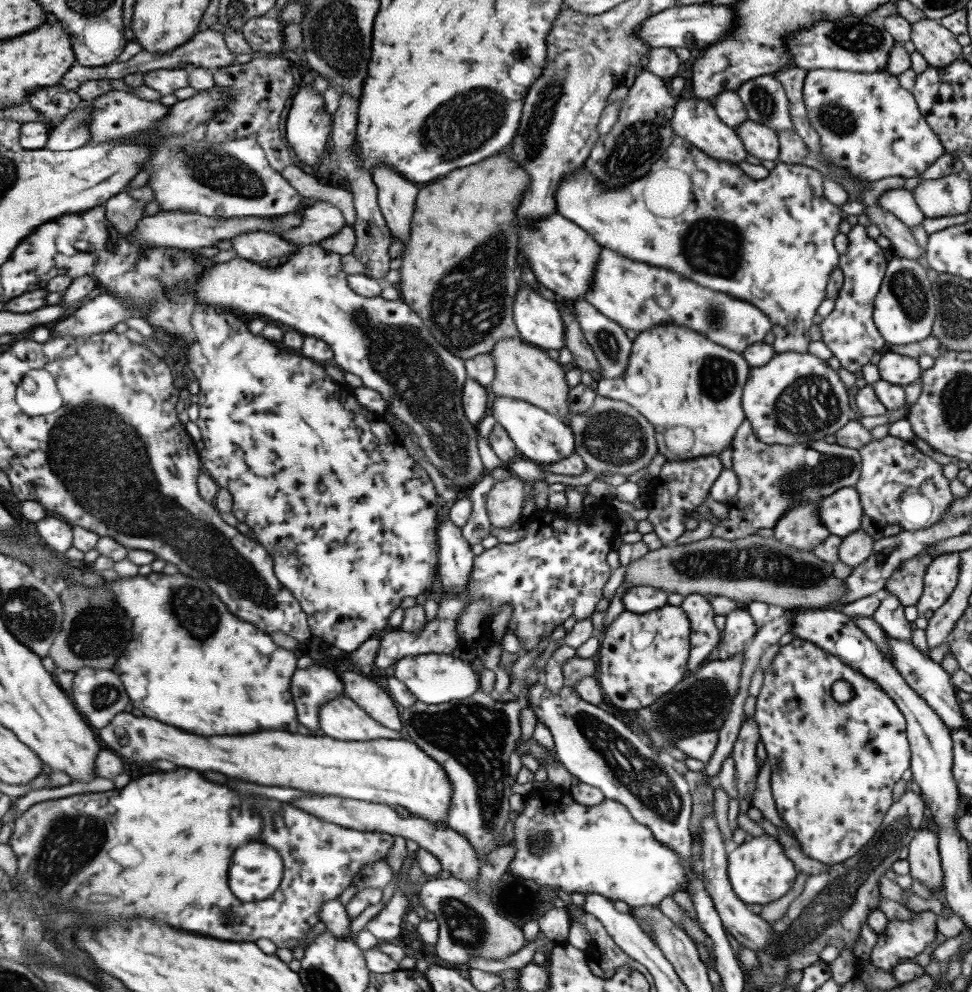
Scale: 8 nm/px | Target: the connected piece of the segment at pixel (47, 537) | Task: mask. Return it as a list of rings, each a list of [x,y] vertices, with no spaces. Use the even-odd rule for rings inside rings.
[[[59,516],[41,520],[39,522],[39,528],[35,532],[41,538],[41,542],[45,542],[47,548],[51,548],[57,554],[63,554],[71,546],[75,546],[73,526],[71,524],[65,524],[65,520],[59,518]]]

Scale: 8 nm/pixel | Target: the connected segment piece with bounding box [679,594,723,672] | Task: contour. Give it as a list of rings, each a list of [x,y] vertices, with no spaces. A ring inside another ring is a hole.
[[[689,594],[683,598],[679,608],[687,614],[689,624],[691,624],[687,672],[693,672],[715,656],[715,648],[721,644],[723,636],[721,636],[721,630],[713,622],[717,614],[713,612],[707,596]]]

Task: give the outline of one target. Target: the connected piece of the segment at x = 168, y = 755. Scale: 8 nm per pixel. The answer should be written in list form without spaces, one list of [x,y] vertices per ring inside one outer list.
[[[121,712],[109,726],[97,730],[99,740],[137,762],[171,760],[179,766],[195,770],[219,770],[247,782],[265,786],[291,786],[299,790],[339,796],[345,800],[361,800],[371,804],[387,804],[405,808],[411,816],[431,824],[447,824],[451,818],[453,784],[441,764],[409,738],[375,742],[345,742],[329,736],[303,736],[281,730],[269,730],[245,736],[199,736],[187,734],[175,726],[167,726],[155,718],[139,718]]]

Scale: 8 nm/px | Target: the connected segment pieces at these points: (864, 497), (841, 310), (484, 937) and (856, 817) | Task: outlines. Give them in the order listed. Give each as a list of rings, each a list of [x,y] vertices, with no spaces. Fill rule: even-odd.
[[[885,436],[861,446],[859,454],[861,474],[853,488],[859,492],[865,516],[869,516],[879,528],[897,524],[903,532],[917,532],[941,522],[949,512],[955,498],[949,492],[949,480],[943,476],[943,466],[921,454],[911,442]]]
[[[853,226],[847,232],[849,246],[839,256],[839,270],[843,274],[843,286],[839,288],[835,296],[835,306],[831,314],[827,314],[821,324],[821,342],[833,352],[833,356],[839,360],[841,368],[855,374],[865,364],[869,364],[871,356],[877,354],[883,348],[883,338],[875,330],[873,324],[873,302],[881,288],[885,268],[887,268],[887,250],[877,246],[875,240],[865,236],[865,226]]]
[[[501,846],[491,854],[487,862],[481,862],[481,878],[477,882],[463,882],[457,878],[441,880],[441,878],[431,878],[419,884],[409,886],[407,896],[413,902],[421,904],[425,912],[433,912],[437,916],[437,922],[441,924],[441,940],[435,946],[437,956],[447,962],[447,966],[455,966],[465,970],[467,962],[471,956],[481,956],[487,960],[507,960],[521,952],[525,944],[525,934],[517,924],[517,918],[509,916],[503,918],[491,904],[491,892],[493,892],[493,882],[501,880],[501,876],[507,878],[511,872],[511,864],[515,862],[519,848],[517,846]]]
[[[793,638],[779,648],[771,666],[763,674],[763,684],[755,700],[753,720],[767,754],[771,798],[781,822],[791,828],[793,838],[805,856],[831,866],[845,862],[879,830],[885,812],[893,804],[893,786],[901,780],[903,772],[911,768],[905,716],[879,684],[845,666],[837,656],[827,654],[819,646],[801,638]],[[835,680],[851,684],[853,698],[849,702],[839,704],[831,698],[831,684]]]

